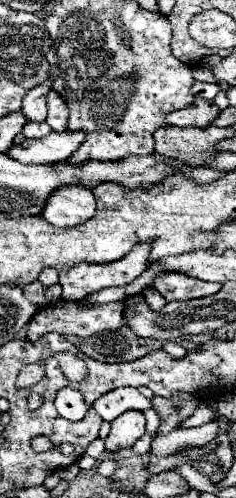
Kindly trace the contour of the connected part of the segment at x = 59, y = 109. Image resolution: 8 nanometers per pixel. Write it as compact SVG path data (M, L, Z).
M50 91L48 93L48 117L46 117L46 123L54 131L66 131L68 117L70 117L70 111L68 111L66 101L56 91Z

